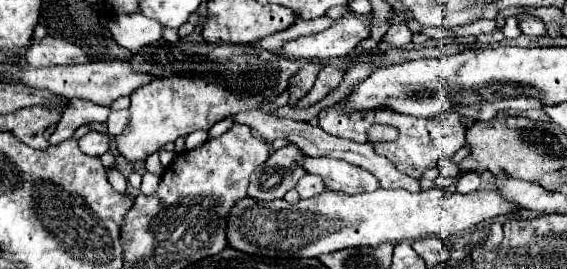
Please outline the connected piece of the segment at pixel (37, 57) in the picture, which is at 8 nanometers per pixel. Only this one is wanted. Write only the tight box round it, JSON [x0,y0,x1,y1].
[24,38,88,68]

